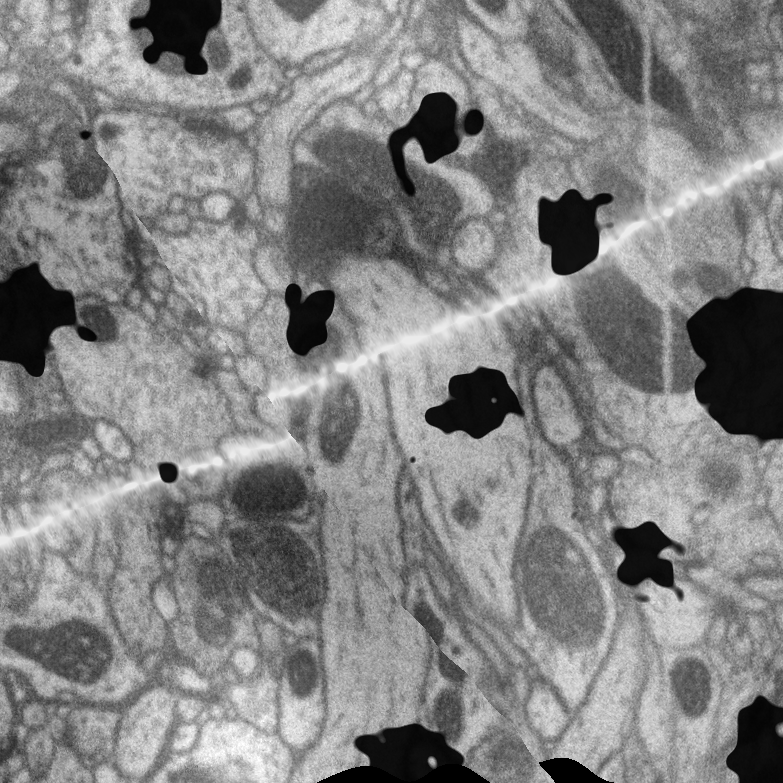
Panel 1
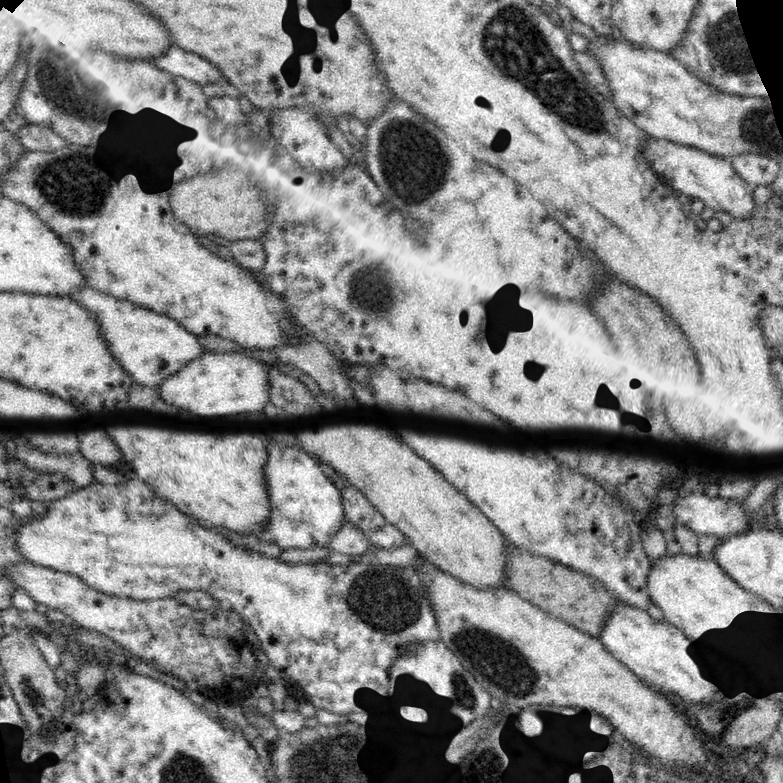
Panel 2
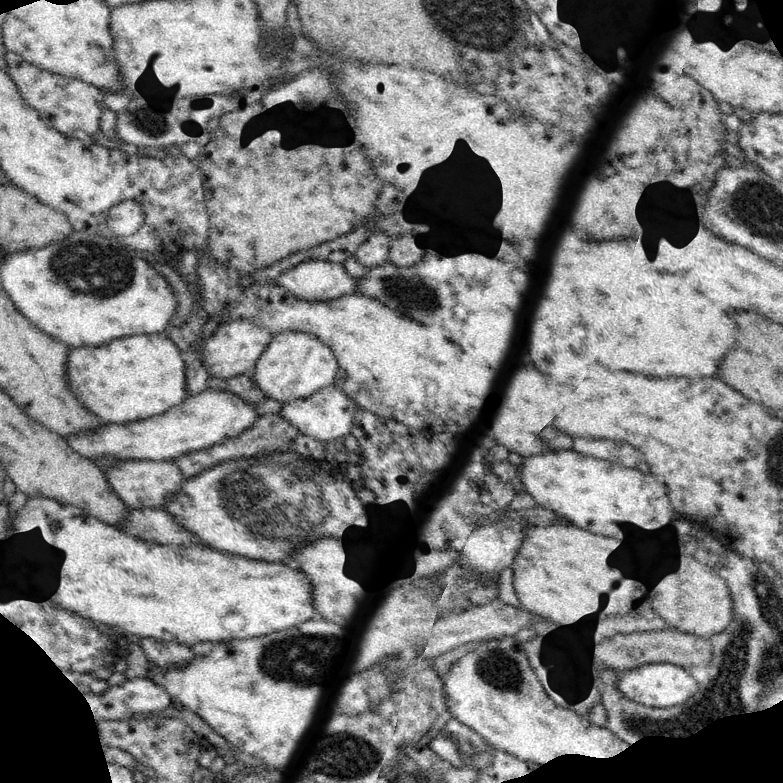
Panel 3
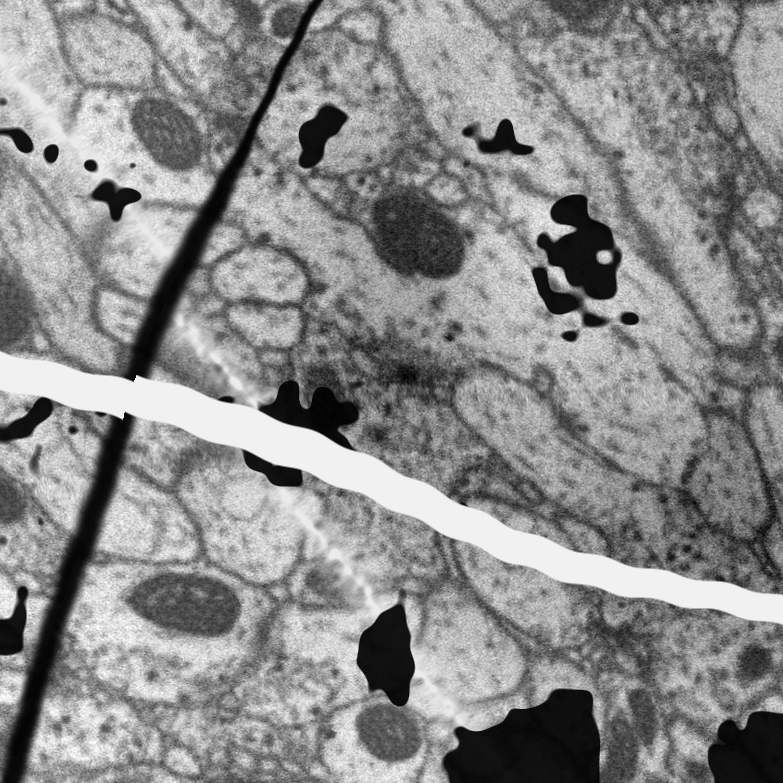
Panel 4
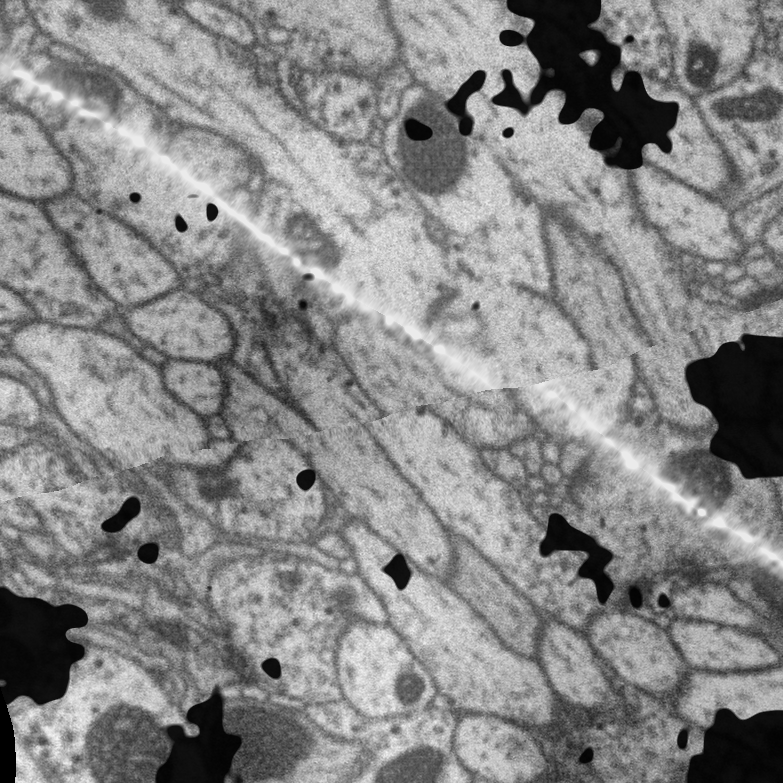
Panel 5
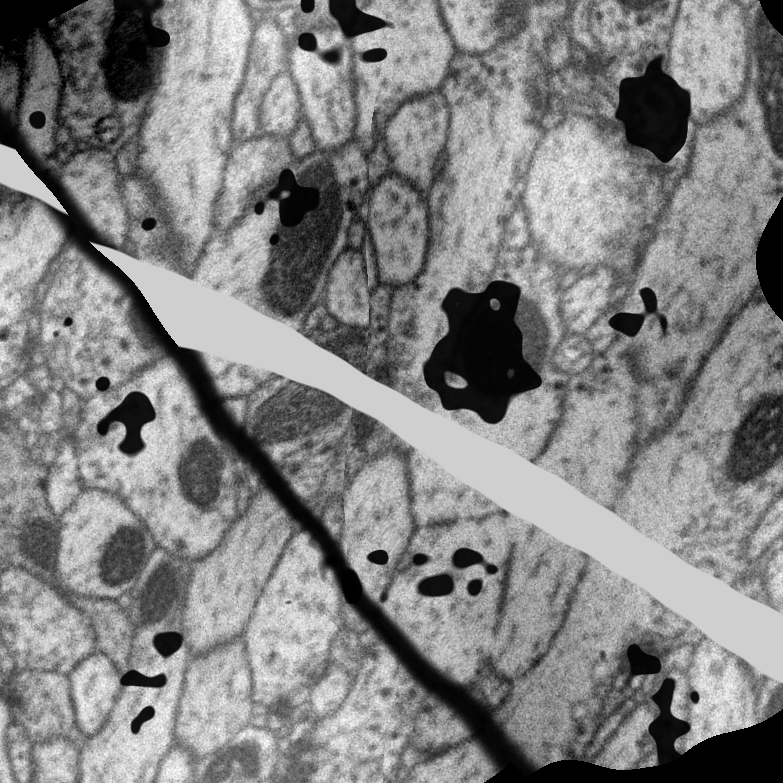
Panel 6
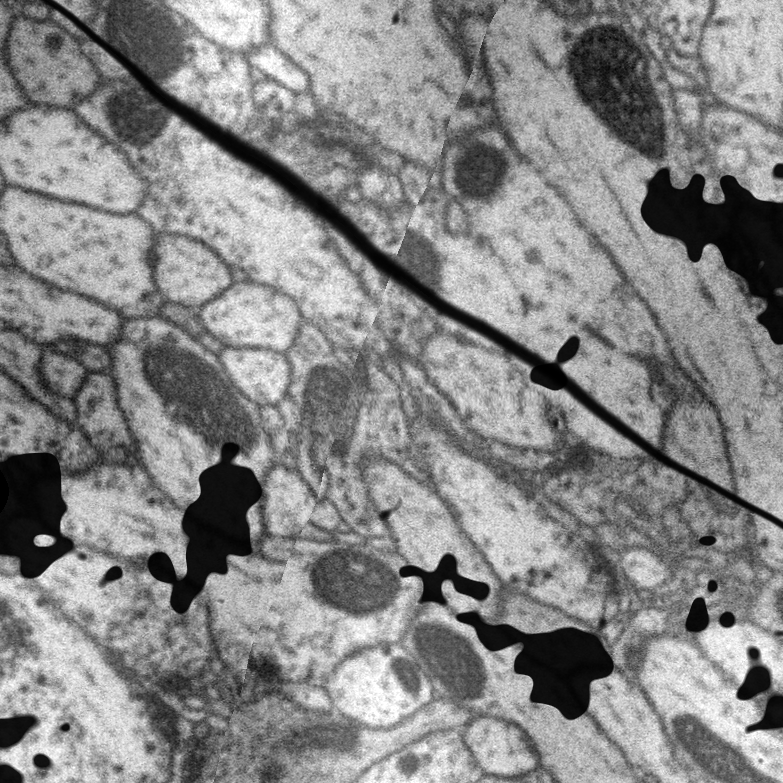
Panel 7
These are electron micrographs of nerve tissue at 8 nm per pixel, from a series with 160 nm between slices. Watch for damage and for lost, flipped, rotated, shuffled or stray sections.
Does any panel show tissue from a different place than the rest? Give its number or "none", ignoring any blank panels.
1

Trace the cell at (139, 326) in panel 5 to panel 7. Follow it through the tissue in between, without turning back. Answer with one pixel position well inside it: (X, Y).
(247, 314)

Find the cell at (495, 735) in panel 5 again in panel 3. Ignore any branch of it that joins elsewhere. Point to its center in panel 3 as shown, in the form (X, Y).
(656, 685)

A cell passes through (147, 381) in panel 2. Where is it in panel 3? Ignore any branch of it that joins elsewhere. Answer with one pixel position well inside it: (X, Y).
(231, 352)

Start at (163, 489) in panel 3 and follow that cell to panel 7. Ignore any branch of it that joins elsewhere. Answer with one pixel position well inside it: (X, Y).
(63, 376)

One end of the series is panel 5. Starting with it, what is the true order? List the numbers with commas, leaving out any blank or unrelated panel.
5, 2, 7, 6, 4, 3

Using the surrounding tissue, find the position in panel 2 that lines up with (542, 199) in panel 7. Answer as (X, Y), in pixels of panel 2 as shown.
(491, 186)

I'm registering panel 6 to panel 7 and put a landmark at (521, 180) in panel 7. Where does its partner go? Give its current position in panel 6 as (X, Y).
(639, 387)

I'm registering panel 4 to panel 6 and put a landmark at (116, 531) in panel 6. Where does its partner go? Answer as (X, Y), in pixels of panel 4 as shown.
(361, 719)

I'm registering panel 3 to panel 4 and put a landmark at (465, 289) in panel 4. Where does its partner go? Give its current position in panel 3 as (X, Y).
(462, 331)

